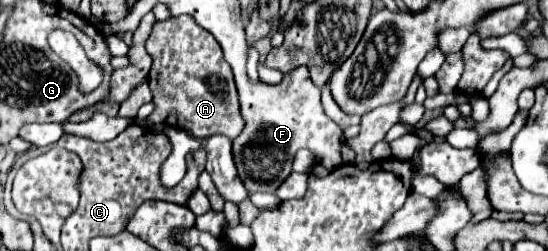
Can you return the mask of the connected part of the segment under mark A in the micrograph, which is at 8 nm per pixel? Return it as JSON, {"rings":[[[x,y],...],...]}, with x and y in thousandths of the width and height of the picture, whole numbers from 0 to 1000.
{"rings":[[[349,64],[308,72],[283,88],[268,151],[268,207],[279,231],[272,351],[279,367],[283,438],[272,462],[276,486],[323,502],[359,558],[389,534],[427,554],[443,526],[447,486],[440,470],[425,295],[389,135],[356,96]]]}

